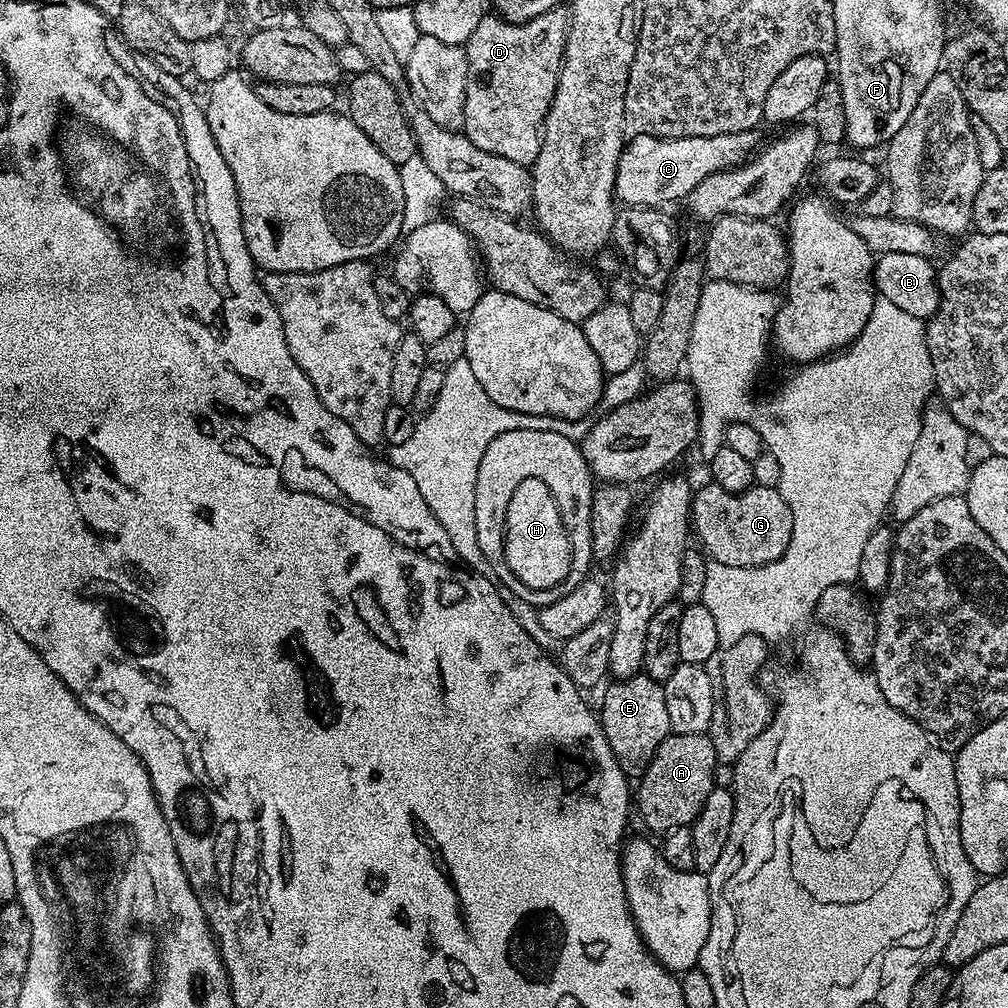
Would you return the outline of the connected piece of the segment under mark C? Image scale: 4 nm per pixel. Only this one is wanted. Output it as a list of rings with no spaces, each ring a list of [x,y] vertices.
[[[755,131],[735,132],[734,134],[714,134],[713,136],[687,136],[686,138],[658,138],[636,134],[625,143],[624,150],[618,158],[616,170],[616,198],[621,205],[638,208],[655,208],[668,206],[671,200],[683,201],[702,182],[715,172],[727,172],[747,161],[757,151]]]

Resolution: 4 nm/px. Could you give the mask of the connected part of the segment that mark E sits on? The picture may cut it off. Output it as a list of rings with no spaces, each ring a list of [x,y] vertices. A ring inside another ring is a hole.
[[[645,674],[610,684],[603,689],[604,705],[598,708],[600,724],[604,728],[606,742],[610,742],[610,750],[614,750],[614,758],[624,775],[639,778],[647,770],[658,746],[662,746],[664,739],[672,732],[670,713],[666,711],[664,686]]]

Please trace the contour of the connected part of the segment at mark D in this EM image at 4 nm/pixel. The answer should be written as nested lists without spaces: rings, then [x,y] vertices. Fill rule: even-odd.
[[[551,8],[546,10],[546,14],[538,14],[538,18],[525,24],[511,24],[495,14],[485,14],[478,22],[468,42],[463,45],[468,63],[468,81],[462,125],[464,135],[478,146],[478,150],[486,150],[498,158],[510,158],[510,162],[525,166],[532,165],[538,158],[544,119],[552,105],[564,61],[568,17],[569,13],[564,8]]]

